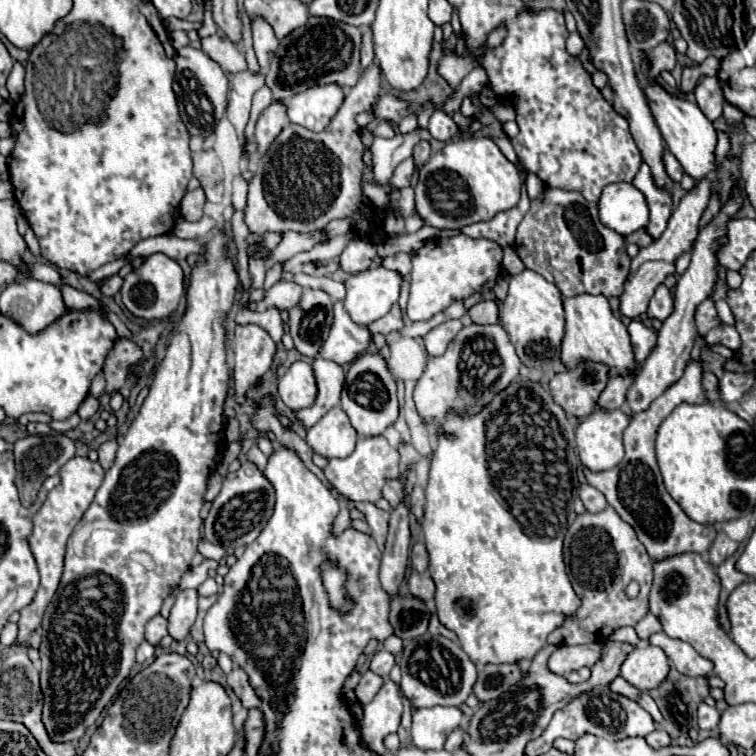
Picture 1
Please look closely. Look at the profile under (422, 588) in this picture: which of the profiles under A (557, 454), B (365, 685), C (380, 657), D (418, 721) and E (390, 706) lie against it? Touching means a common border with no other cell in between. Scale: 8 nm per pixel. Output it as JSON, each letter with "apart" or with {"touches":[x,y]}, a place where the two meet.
{"A":{"touches":[433,583]},"B":"apart","C":"apart","D":"apart","E":"apart"}

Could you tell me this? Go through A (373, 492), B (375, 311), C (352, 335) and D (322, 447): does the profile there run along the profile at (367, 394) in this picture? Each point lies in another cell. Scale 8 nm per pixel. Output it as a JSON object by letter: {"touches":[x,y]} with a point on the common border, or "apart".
{"A":{"touches":[370,436]},"B":"apart","C":{"touches":[355,359]},"D":{"touches":[349,420]}}

